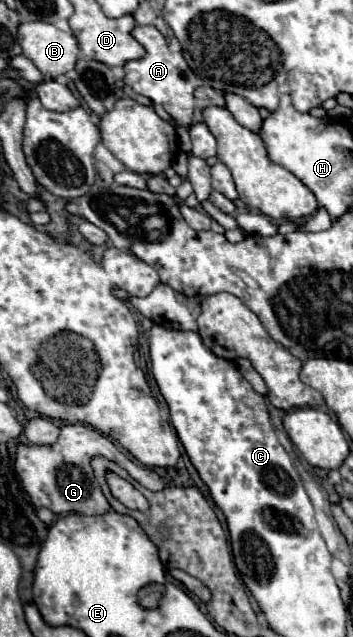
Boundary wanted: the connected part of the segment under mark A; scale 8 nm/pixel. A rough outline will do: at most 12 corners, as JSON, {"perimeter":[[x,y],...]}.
{"perimeter":[[151,25],[131,37],[145,55],[127,61],[125,85],[161,105],[191,151],[193,91],[201,85],[181,53]]}

